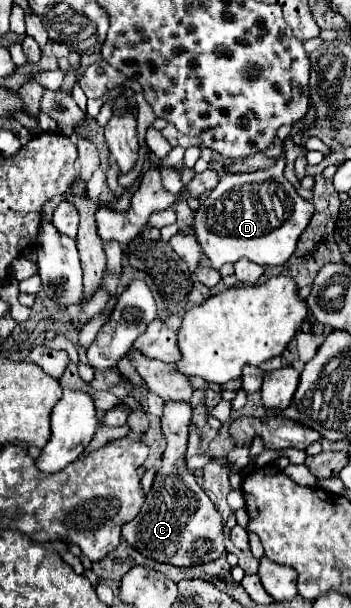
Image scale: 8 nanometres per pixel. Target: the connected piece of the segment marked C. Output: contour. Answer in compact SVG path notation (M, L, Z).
M190 403L164 405L162 431L166 435L168 445L164 451L162 467L154 479L150 493L146 495L142 511L128 525L122 527L122 539L130 543L136 551L140 551L144 557L176 567L192 567L196 563L208 563L218 559L226 551L222 517L184 463L190 417L192 417Z

